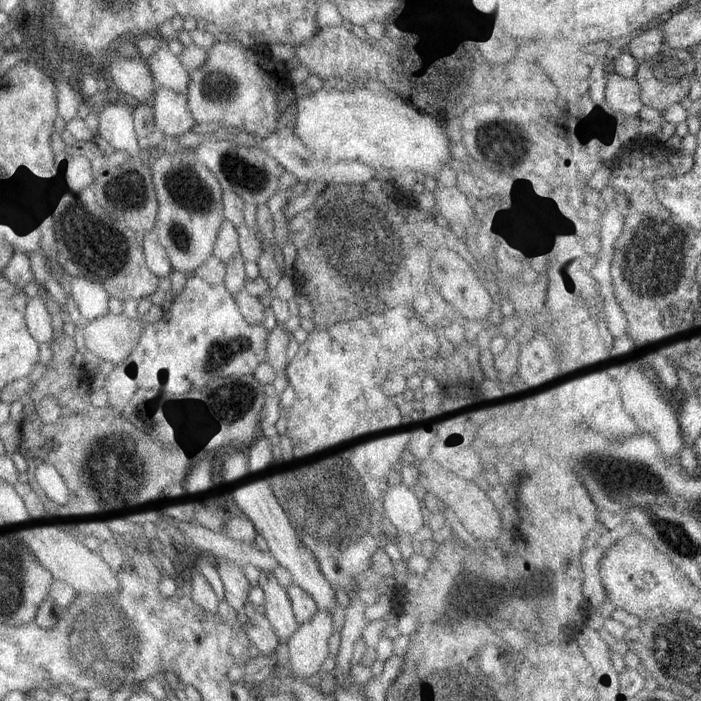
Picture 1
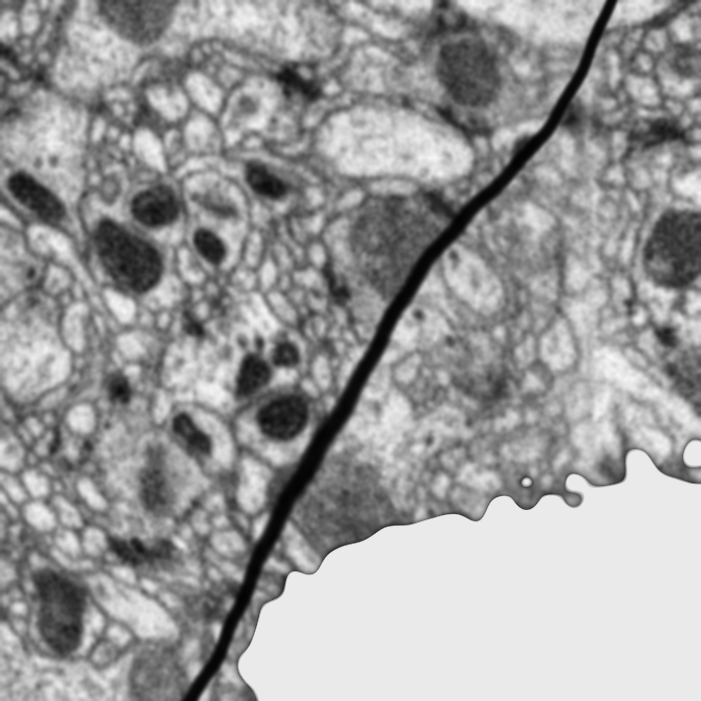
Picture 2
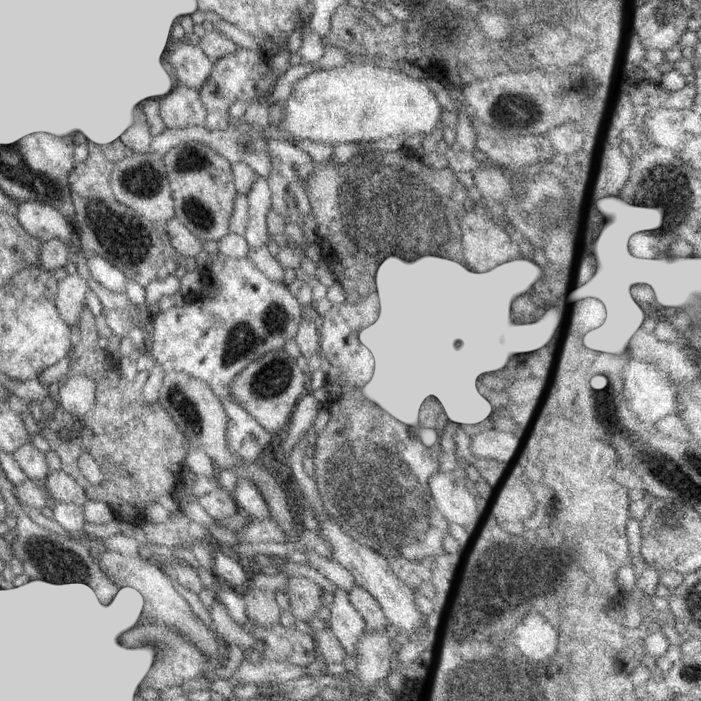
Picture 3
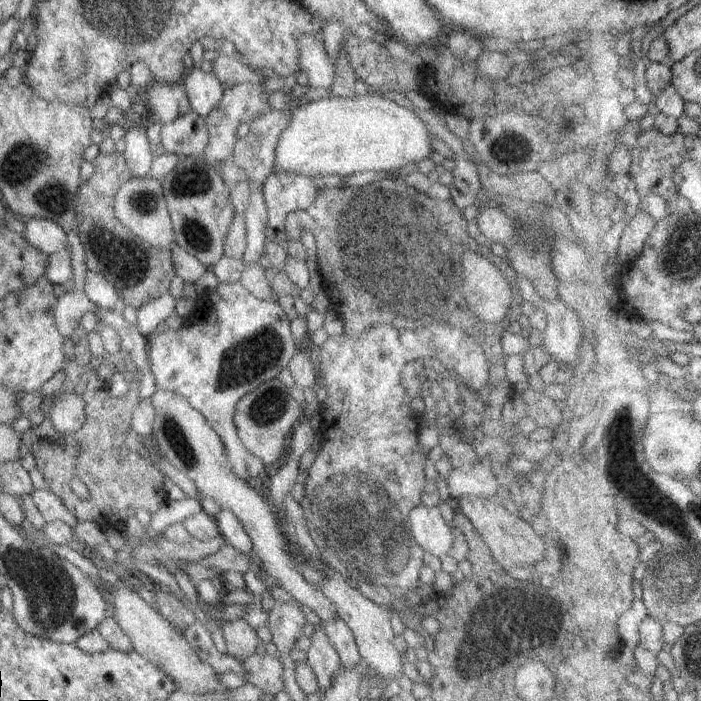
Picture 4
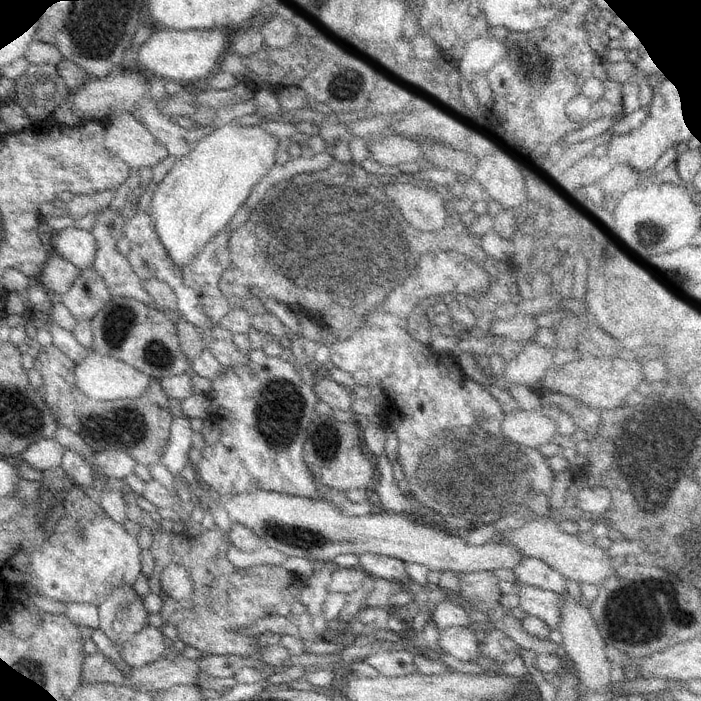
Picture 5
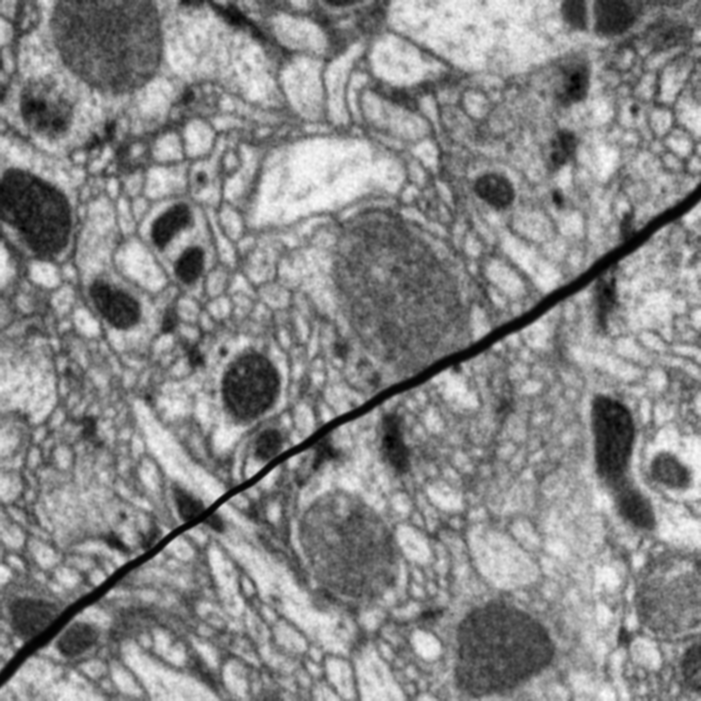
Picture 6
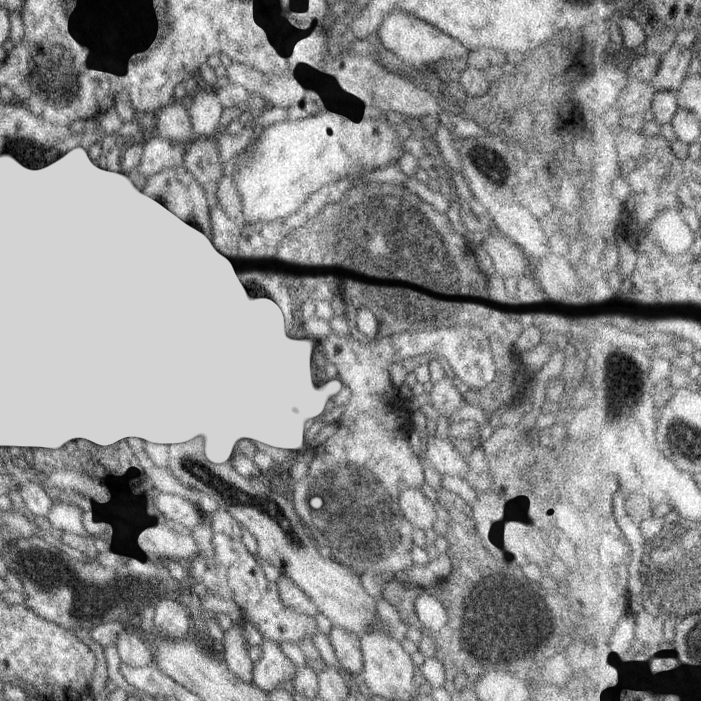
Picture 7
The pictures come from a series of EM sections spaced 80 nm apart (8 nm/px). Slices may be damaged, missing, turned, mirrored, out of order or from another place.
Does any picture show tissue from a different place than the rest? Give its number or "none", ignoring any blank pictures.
none

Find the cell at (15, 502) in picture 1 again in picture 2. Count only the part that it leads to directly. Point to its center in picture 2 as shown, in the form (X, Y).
(41, 518)

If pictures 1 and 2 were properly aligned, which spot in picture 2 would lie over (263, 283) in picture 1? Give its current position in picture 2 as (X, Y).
(301, 293)

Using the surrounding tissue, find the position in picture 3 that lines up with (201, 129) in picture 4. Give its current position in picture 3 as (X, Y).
(193, 104)

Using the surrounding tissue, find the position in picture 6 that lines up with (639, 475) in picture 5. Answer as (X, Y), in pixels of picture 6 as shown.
(474, 656)

